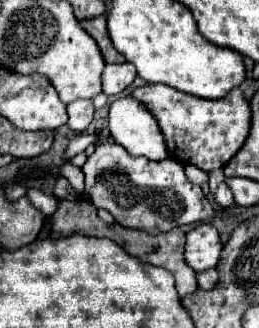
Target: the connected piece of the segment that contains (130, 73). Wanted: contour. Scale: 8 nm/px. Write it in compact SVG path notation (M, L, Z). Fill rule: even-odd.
M121 63L121 65L105 65L103 75L101 75L101 83L103 83L103 93L105 95L117 95L121 91L125 91L133 79L137 77L137 71L131 63Z

